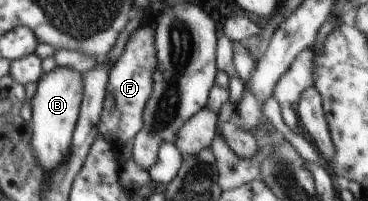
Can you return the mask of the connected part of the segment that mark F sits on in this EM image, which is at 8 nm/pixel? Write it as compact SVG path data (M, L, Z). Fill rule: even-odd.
M150 25L139 26L131 33L123 54L109 75L109 83L102 109L102 119L98 123L98 133L110 138L110 143L124 146L130 139L135 140L144 128L144 111L155 92L155 73L159 68L156 49L156 29Z

